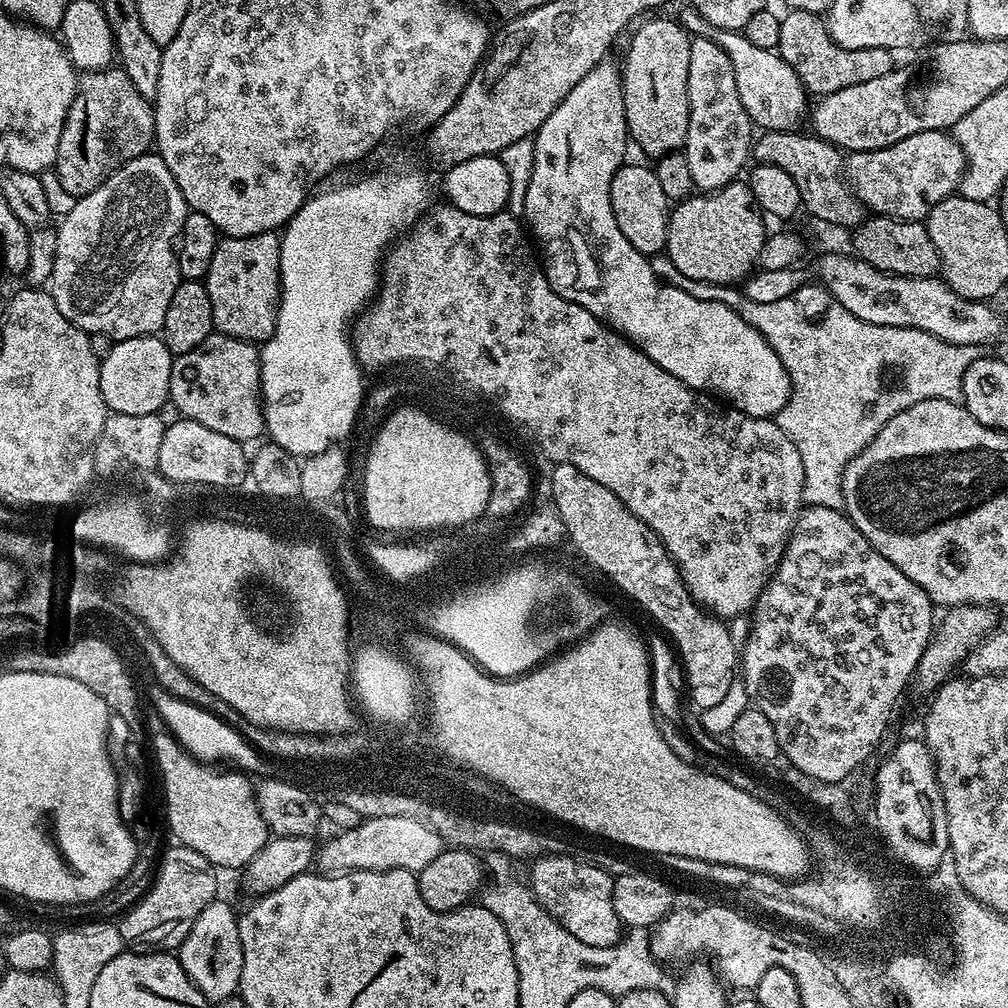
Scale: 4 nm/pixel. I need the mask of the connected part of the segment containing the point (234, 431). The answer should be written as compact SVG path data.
M213 331L194 350L175 357L170 370L170 390L168 398L178 406L181 417L194 422L202 422L202 426L210 430L218 430L218 434L226 434L226 438L234 438L241 442L259 441L265 435L264 401L260 394L260 348L251 340L239 340L233 336L223 336Z

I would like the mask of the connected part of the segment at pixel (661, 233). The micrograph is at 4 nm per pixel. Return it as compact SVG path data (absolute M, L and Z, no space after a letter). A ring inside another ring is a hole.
M625 162L610 182L610 206L618 222L618 230L626 234L626 242L646 257L663 253L668 247L668 214L670 202L662 194L655 171L644 164Z

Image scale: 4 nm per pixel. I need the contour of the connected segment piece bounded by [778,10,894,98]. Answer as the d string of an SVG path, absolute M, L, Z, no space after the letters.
M788 10L780 16L782 38L779 54L798 74L798 78L813 97L834 94L834 90L842 90L846 86L858 86L858 82L870 82L873 78L882 78L882 74L890 74L894 67L893 53L887 48L871 48L870 50L846 50L830 38L827 23L817 13L806 10Z

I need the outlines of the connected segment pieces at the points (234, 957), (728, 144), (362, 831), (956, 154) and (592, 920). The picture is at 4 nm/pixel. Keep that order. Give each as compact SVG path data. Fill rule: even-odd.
M223 898L211 900L198 914L190 934L180 944L178 959L186 974L198 986L198 990L209 1002L225 1000L237 995L242 974L242 938L237 909L232 909Z
M708 34L697 35L690 46L688 109L690 126L686 130L686 142L682 151L686 166L690 166L690 175L694 178L694 189L701 193L717 192L718 189L733 183L739 177L736 175L740 171L745 171L744 163L750 160L754 143L754 125L746 114L746 106L742 106L742 98L738 96L738 82L734 82L734 66L730 66L726 50L722 50L722 46L718 46L718 42L714 42Z
M370 817L361 819L360 824L340 832L317 847L314 861L315 871L321 874L339 874L358 870L410 870L419 874L438 854L445 850L442 838L430 830L425 823L404 817Z
M947 131L919 132L910 134L910 138L902 138L902 142L894 142L894 146L847 153L844 162L844 179L859 200L873 213L893 216L896 220L923 221L930 214L930 210L938 206L938 202L942 202L959 189L965 167L962 146L958 146L956 139Z
M545 854L538 856L531 861L527 883L532 889L536 901L550 913L550 915L563 924L570 934L578 938L578 942L586 942L586 946L614 946L620 940L622 935L622 925L618 914L614 914L612 905L612 881L614 877L607 873L606 870L599 869L596 864L585 862L579 864L572 856L565 854Z

